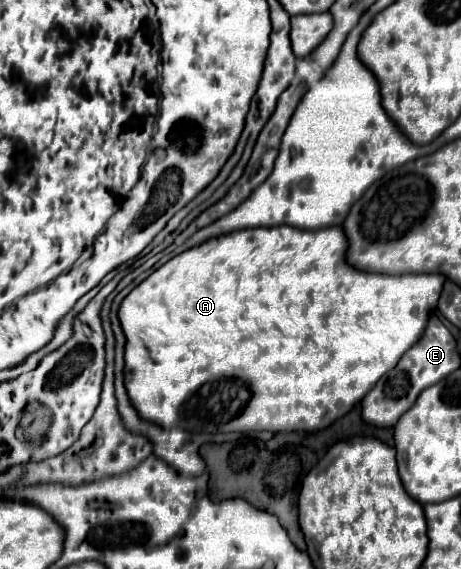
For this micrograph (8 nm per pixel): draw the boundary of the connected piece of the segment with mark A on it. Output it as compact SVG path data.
M273 226L273 228L247 228L235 230L225 236L209 238L197 248L189 248L179 256L171 258L159 270L155 270L147 280L143 280L121 304L119 318L123 332L127 336L125 344L125 388L137 408L137 412L163 428L183 428L189 432L247 432L247 430L271 430L271 432L291 432L305 430L317 432L327 428L337 418L345 416L365 394L375 386L375 382L399 362L399 358L421 338L429 314L437 308L441 288L445 284L443 274L375 274L365 270L355 270L347 264L347 238L343 238L341 226L329 226L321 230L299 230L293 226Z

